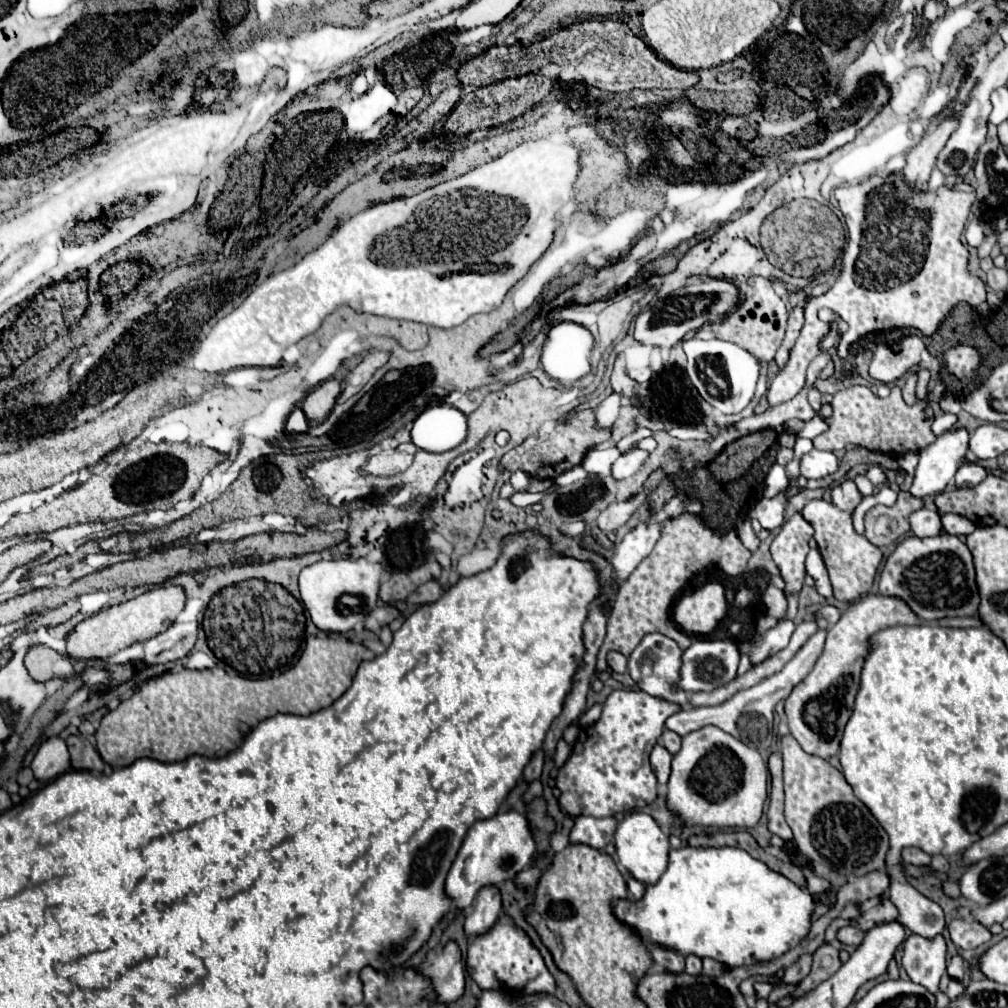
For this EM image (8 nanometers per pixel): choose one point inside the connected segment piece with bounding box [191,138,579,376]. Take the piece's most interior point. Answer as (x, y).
(407, 258)

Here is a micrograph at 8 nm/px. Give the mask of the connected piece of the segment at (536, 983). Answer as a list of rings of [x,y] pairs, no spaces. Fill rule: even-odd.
[[[501,914],[495,926],[483,936],[475,936],[467,952],[467,972],[481,990],[509,990],[519,994],[551,994],[555,992],[555,980],[549,974],[541,954],[525,936],[523,930],[515,928],[509,916]]]

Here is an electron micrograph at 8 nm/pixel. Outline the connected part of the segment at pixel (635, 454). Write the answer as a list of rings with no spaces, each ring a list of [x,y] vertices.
[[[633,448],[633,450],[625,452],[625,454],[621,454],[617,458],[617,462],[613,464],[613,478],[623,480],[623,478],[633,476],[645,464],[647,458],[649,458],[649,452],[641,450],[641,448]]]

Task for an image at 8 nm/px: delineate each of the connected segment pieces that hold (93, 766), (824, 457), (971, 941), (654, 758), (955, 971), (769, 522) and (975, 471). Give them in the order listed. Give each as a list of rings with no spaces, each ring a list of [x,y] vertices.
[[[69,736],[67,738],[69,754],[71,754],[71,768],[75,770],[97,770],[101,772],[105,762],[99,756],[97,748],[83,736]]]
[[[811,450],[801,458],[801,476],[805,478],[825,478],[835,474],[839,468],[839,458],[833,452],[821,452],[821,450]]]
[[[953,920],[949,924],[951,940],[965,950],[973,950],[977,946],[983,946],[991,940],[991,932],[981,922],[967,922],[967,920]]]
[[[655,746],[651,750],[651,768],[653,768],[659,784],[667,784],[669,782],[671,760],[673,760],[673,756],[663,746]]]
[[[955,956],[955,958],[947,964],[947,972],[949,972],[951,978],[955,978],[955,980],[959,980],[959,982],[965,980],[965,970],[963,970],[963,960],[961,960],[961,956]]]
[[[789,488],[779,492],[773,498],[759,498],[753,506],[749,516],[757,518],[761,522],[763,528],[767,530],[775,530],[783,524],[785,518],[785,508],[787,508],[787,496],[789,496]]]
[[[963,464],[957,474],[955,474],[955,484],[959,488],[965,488],[965,486],[975,486],[979,484],[981,480],[987,478],[987,468],[981,466],[981,464]]]

